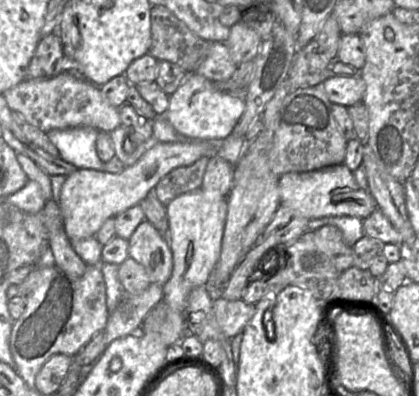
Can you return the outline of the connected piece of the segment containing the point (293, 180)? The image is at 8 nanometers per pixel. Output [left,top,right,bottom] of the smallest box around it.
[279,164,377,220]

